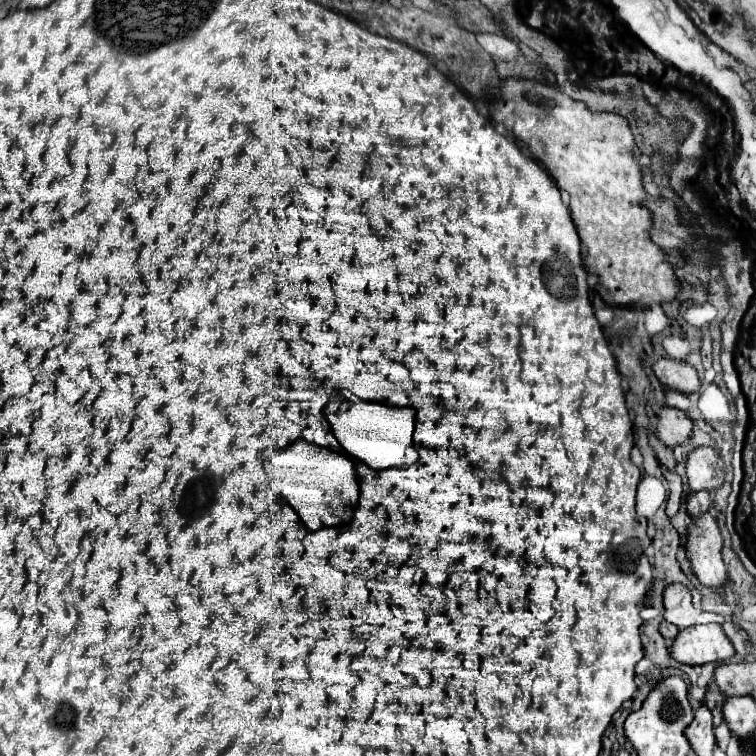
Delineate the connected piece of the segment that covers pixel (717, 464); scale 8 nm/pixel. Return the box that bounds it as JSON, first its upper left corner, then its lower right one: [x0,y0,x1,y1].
[687,446,725,492]

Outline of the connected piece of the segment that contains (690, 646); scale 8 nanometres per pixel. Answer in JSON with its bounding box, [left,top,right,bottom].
[671,624,735,666]

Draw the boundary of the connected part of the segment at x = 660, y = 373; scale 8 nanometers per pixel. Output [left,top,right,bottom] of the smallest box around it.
[653,358,701,394]

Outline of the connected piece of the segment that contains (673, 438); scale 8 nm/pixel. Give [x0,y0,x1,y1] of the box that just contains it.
[655,406,693,448]

